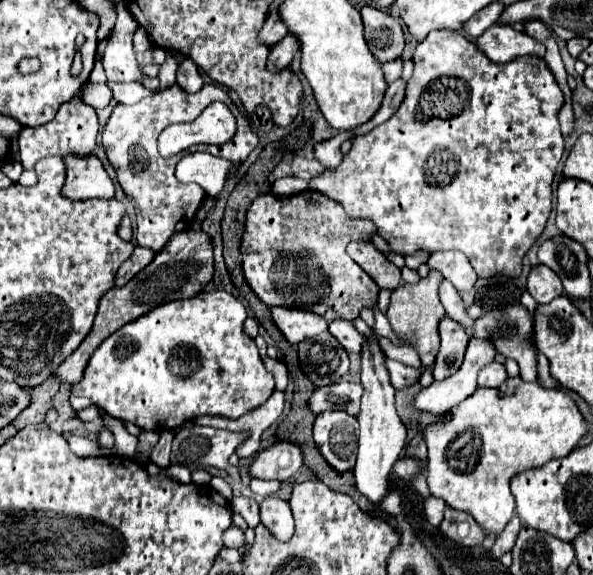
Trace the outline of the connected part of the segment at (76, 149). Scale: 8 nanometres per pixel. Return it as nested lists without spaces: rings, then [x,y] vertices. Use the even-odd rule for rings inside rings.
[[[72,99],[64,103],[56,117],[36,129],[24,129],[18,137],[20,145],[20,163],[24,163],[24,169],[34,169],[36,161],[48,157],[48,155],[68,155],[68,153],[92,153],[96,147],[96,135],[98,135],[98,117],[94,107],[82,103],[80,99]]]

